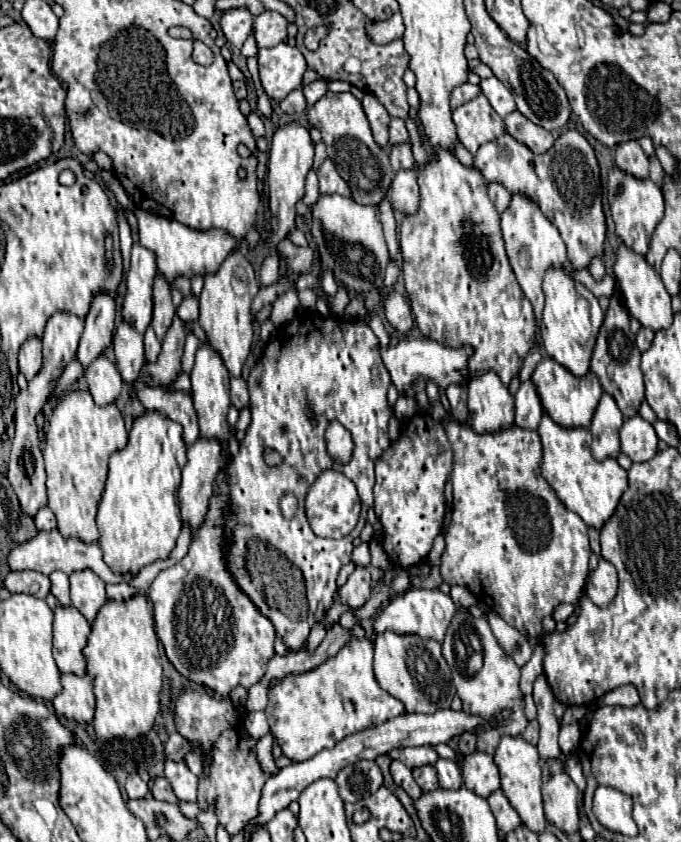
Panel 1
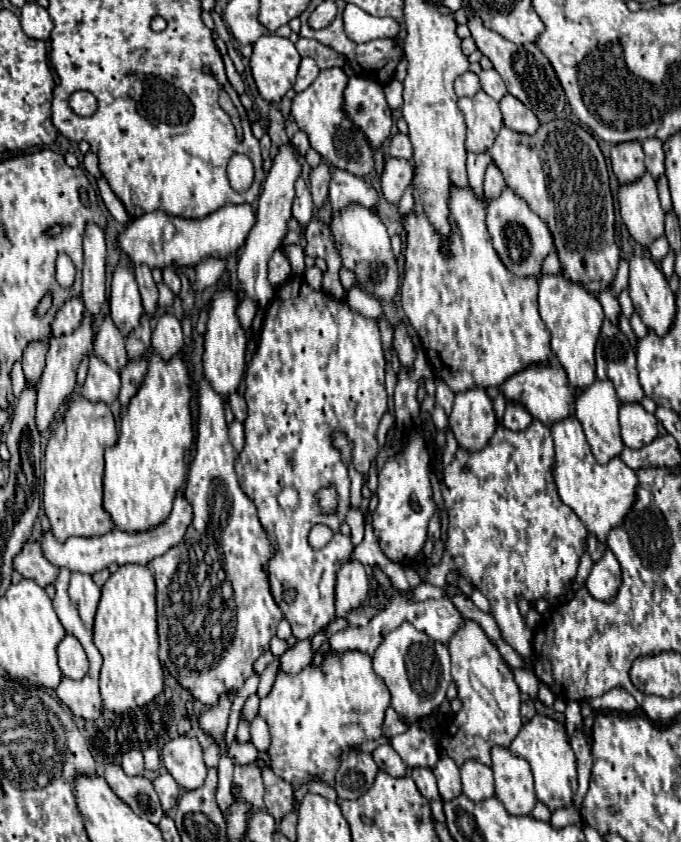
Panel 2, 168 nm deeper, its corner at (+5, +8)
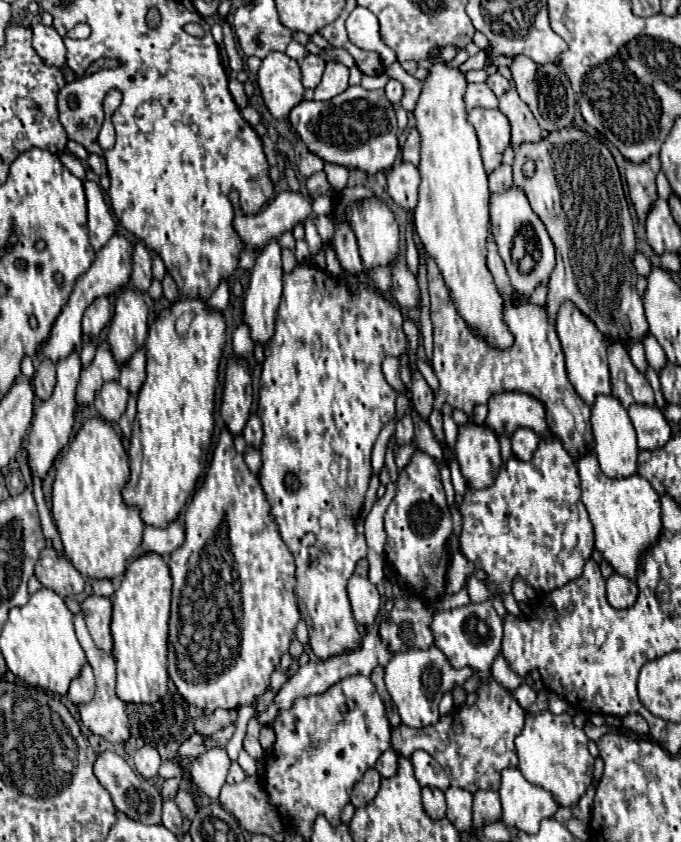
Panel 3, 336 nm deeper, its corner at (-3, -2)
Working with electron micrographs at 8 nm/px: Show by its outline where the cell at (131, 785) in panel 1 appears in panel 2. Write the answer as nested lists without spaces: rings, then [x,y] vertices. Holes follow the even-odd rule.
[[[130,749],[124,753],[122,757],[122,769],[128,775],[142,775],[144,771],[144,759],[142,759],[142,751],[140,749]]]

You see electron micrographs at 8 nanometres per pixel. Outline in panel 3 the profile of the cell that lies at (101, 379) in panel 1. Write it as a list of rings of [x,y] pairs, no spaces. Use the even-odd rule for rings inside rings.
[[[108,381],[104,387],[96,393],[94,407],[96,411],[106,419],[106,421],[118,421],[120,415],[126,411],[126,401],[128,401],[128,391],[120,387],[118,381]]]

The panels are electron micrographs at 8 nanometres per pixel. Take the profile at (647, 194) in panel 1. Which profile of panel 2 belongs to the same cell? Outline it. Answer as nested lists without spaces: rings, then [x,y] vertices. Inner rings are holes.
[[[644,173],[642,179],[622,185],[618,191],[620,215],[632,235],[642,247],[650,247],[664,235],[664,209],[660,207],[656,179]]]

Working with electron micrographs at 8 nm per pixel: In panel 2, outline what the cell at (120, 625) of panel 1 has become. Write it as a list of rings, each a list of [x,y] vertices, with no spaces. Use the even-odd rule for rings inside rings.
[[[128,563],[108,577],[94,623],[94,643],[104,657],[100,693],[104,709],[124,713],[144,707],[162,693],[162,665],[158,661],[156,583],[148,565]]]

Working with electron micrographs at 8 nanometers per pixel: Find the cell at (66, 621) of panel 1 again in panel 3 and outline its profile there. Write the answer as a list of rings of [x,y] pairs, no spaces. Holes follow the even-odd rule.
[[[86,663],[80,671],[80,675],[72,681],[68,689],[68,699],[78,705],[78,703],[88,703],[94,697],[94,673],[92,667]]]

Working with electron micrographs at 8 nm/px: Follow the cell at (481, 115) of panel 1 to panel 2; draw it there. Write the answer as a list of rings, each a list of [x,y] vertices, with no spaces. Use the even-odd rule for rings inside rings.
[[[478,91],[474,97],[462,97],[458,107],[468,127],[466,149],[474,153],[488,151],[502,127],[502,113],[498,103],[484,91]]]

